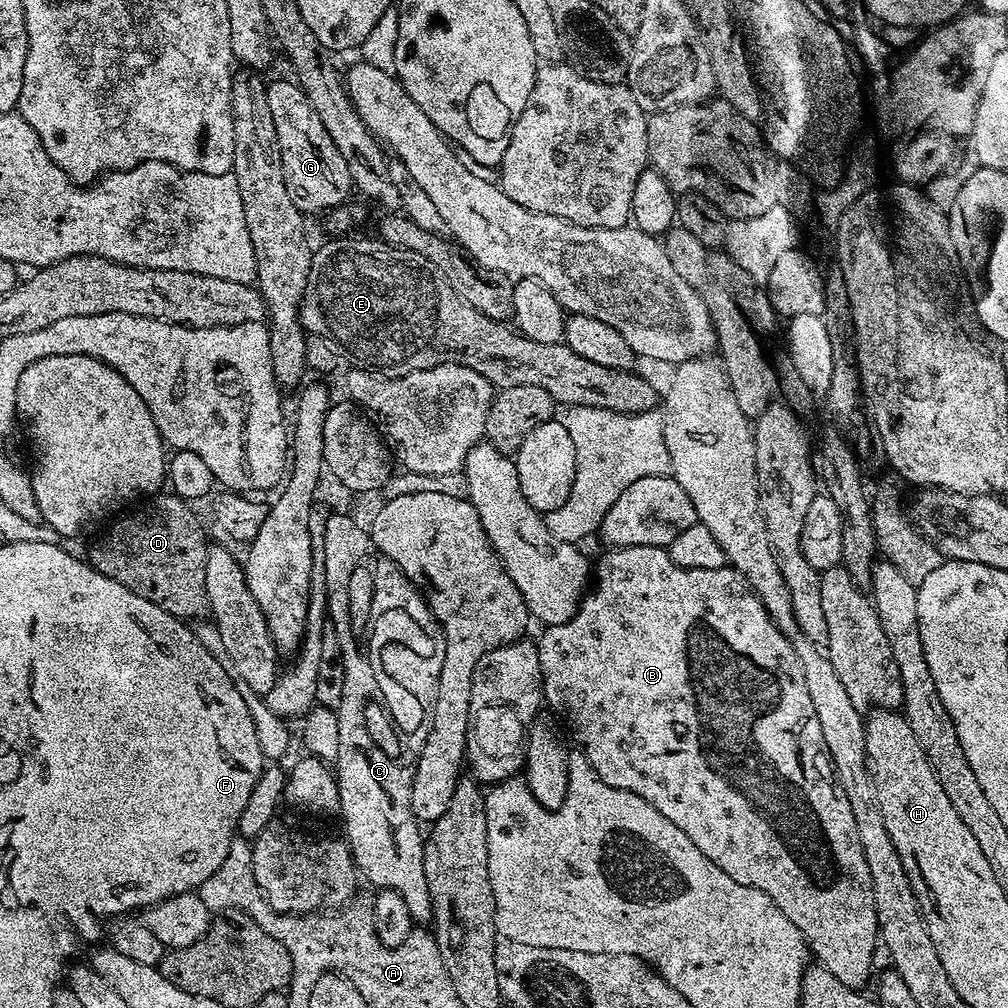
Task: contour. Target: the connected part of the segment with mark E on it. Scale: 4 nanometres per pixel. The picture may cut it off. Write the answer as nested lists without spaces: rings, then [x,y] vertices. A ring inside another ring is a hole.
[[[344,238],[339,243],[336,243],[341,243],[340,248],[336,244],[324,244],[321,248],[317,247],[313,251],[312,261],[310,262],[310,274],[308,275],[306,290],[304,291],[304,301],[300,304],[300,323],[304,325],[305,333],[321,336],[322,338],[330,338],[347,359],[349,356],[353,360],[351,363],[355,367],[365,368],[367,372],[376,372],[379,376],[390,377],[405,376],[411,372],[433,368],[439,364],[455,362],[464,364],[478,374],[488,377],[489,380],[495,382],[500,388],[509,388],[510,386],[542,386],[542,390],[546,390],[546,394],[550,394],[550,398],[554,398],[557,405],[560,406],[594,406],[595,408],[606,408],[615,412],[650,412],[657,407],[658,392],[656,396],[655,386],[650,381],[643,380],[640,376],[635,376],[635,371],[598,366],[598,362],[589,362],[588,359],[582,358],[582,354],[574,354],[574,350],[570,350],[570,346],[566,343],[546,344],[542,341],[530,340],[527,336],[512,328],[511,332],[508,329],[509,325],[507,323],[486,318],[486,314],[474,310],[474,306],[470,306],[470,302],[466,302],[458,294],[454,294],[450,282],[446,282],[446,278],[436,269],[434,262],[422,258],[422,254],[414,254],[414,250],[395,248],[392,244],[386,244],[379,238],[373,238],[373,240],[348,239],[352,238]]]

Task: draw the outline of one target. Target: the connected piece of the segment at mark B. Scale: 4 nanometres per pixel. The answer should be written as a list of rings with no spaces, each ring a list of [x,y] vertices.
[[[654,546],[609,547],[607,551],[608,553],[597,564],[595,561],[594,583],[584,599],[580,601],[576,613],[566,622],[547,625],[543,629],[544,633],[541,634],[540,640],[538,639],[540,669],[544,683],[543,703],[547,707],[549,704],[553,708],[549,709],[567,727],[568,724],[572,727],[572,732],[576,735],[577,742],[580,743],[577,744],[579,751],[584,753],[584,757],[588,759],[590,766],[594,766],[598,778],[602,778],[602,782],[606,782],[606,786],[624,788],[628,792],[646,798],[659,812],[666,814],[666,818],[670,818],[670,822],[674,822],[674,826],[678,826],[678,830],[682,830],[682,834],[686,834],[686,838],[690,838],[690,842],[694,842],[694,846],[698,846],[698,850],[702,850],[702,854],[706,854],[706,858],[710,858],[710,862],[714,862],[714,866],[726,870],[726,874],[730,874],[730,878],[734,878],[734,882],[742,882],[742,886],[750,886],[765,892],[774,902],[774,906],[778,906],[778,910],[782,910],[786,914],[786,918],[790,918],[790,922],[794,922],[794,926],[800,928],[801,934],[804,935],[804,941],[808,943],[809,953],[815,959],[817,956],[820,959],[817,961],[826,970],[830,970],[830,974],[834,974],[834,978],[838,978],[838,982],[842,982],[842,986],[850,986],[857,990],[863,989],[865,987],[863,984],[867,982],[868,975],[872,972],[872,959],[876,956],[876,944],[878,948],[876,903],[874,902],[874,886],[870,878],[870,866],[866,866],[866,854],[862,854],[862,842],[858,839],[858,825],[854,823],[854,813],[850,810],[850,802],[846,802],[846,794],[842,794],[842,786],[836,782],[836,770],[832,767],[832,759],[828,757],[826,738],[822,738],[822,725],[818,722],[814,702],[810,699],[810,690],[806,690],[806,678],[802,674],[802,666],[798,662],[796,651],[792,648],[791,639],[781,632],[780,627],[770,618],[766,606],[762,606],[762,602],[756,597],[755,592],[748,587],[748,583],[731,566],[715,568],[714,570],[683,568],[671,560],[667,548],[655,548]]]

